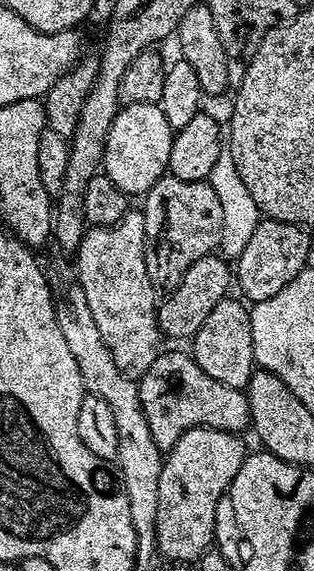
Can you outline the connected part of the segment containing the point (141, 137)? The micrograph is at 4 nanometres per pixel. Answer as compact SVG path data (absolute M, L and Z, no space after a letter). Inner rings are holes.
M158 104L122 106L112 120L112 128L108 128L102 153L102 166L112 184L128 196L145 196L167 173L175 133Z

